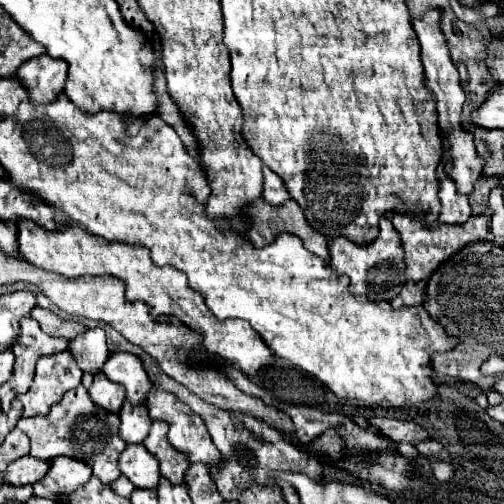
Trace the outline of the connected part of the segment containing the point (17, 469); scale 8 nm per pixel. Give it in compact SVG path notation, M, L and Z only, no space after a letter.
M27 454L7 466L5 482L13 484L13 486L35 484L49 472L49 466L51 466L51 460L43 460L43 458L35 458L31 454Z

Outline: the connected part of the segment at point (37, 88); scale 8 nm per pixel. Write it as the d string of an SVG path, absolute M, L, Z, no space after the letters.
M43 54L37 58L29 58L15 76L27 90L33 104L51 104L63 92L67 62Z

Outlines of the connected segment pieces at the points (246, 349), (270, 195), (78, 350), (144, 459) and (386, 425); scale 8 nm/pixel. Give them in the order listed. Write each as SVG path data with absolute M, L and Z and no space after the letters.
M17 220L17 246L19 256L25 260L31 260L33 264L39 264L41 268L47 268L51 272L63 274L65 278L79 278L79 276L99 276L99 274L111 274L121 278L127 284L127 300L141 300L151 306L151 314L167 314L181 320L187 328L197 330L203 334L209 354L223 358L227 362L235 362L245 374L255 374L265 366L273 364L271 350L263 344L261 336L247 324L247 320L241 318L229 318L217 320L211 310L205 306L203 296L193 290L187 282L187 276L171 266L157 266L151 260L151 252L143 246L129 246L119 242L107 242L101 236L95 236L81 226L69 226L65 230L49 232L31 220Z
M263 166L263 198L273 204L273 206L279 206L279 204L285 204L291 196L287 194L285 190L285 184L281 182L281 178L277 174L273 174L267 166Z
M93 328L93 330L87 330L85 334L79 334L69 344L69 350L75 356L79 368L89 374L99 374L103 364L109 358L103 328Z
M131 444L125 448L123 456L119 458L119 470L135 488L157 488L159 484L159 462L155 456L143 448L143 444Z
M371 416L369 422L385 436L393 438L395 442L415 442L415 440L425 440L429 438L427 432L417 426L411 420L397 420L397 418L387 418L387 416Z

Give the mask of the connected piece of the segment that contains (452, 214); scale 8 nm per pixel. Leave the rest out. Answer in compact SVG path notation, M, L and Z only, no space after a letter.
M443 166L439 170L439 174L437 174L437 180L439 180L439 200L441 200L439 222L461 224L463 220L467 220L471 216L471 208L469 208L467 196L459 194L453 178L445 174Z

